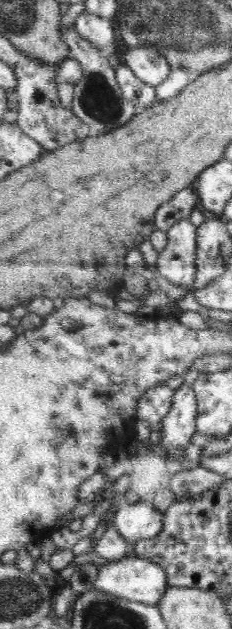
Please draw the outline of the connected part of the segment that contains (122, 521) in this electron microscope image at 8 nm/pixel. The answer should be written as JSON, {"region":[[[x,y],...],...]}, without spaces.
{"region":[[[146,502],[122,503],[112,520],[130,547],[138,541],[158,536],[163,529],[163,513]]]}

